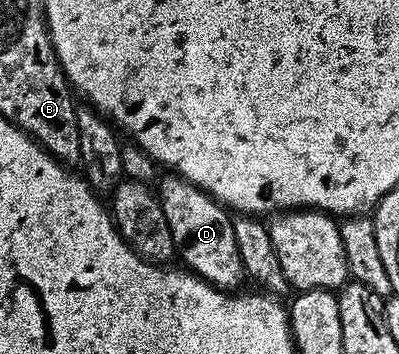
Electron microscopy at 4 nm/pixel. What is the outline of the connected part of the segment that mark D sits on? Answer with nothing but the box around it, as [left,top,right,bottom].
[156,172,246,292]

